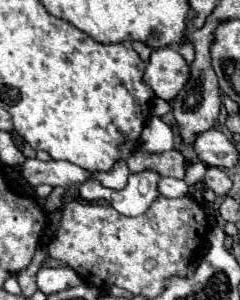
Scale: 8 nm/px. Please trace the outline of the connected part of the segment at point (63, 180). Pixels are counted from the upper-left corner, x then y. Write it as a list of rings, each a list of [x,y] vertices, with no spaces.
[[[26,158],[22,162],[20,174],[34,188],[40,186],[40,184],[50,184],[54,188],[56,186],[82,184],[90,178],[90,172],[82,170],[76,164],[70,164],[70,162],[64,162],[64,160],[60,160],[60,162],[56,162],[56,160],[40,162],[40,160],[32,160],[32,158]]]

